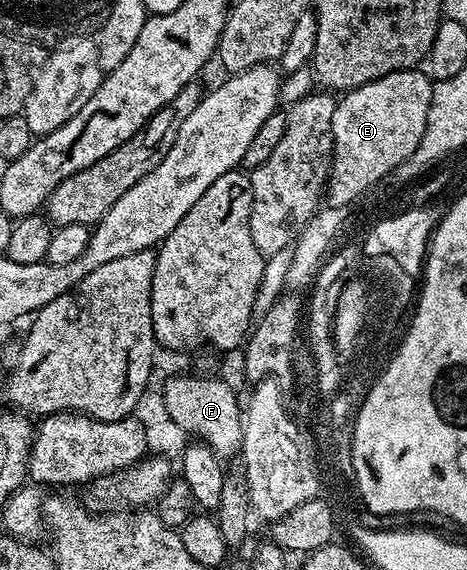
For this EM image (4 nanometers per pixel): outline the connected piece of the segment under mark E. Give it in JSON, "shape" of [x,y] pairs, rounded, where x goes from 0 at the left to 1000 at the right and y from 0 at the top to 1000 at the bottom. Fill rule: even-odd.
{"shape":[[[869,119],[865,126],[824,130],[756,154],[719,181],[713,193],[713,249],[717,270],[709,275],[709,307],[700,312],[696,351],[702,360],[741,367],[758,351],[775,353],[844,295],[861,296],[887,275],[910,233],[919,207],[927,142],[912,125]]]}

